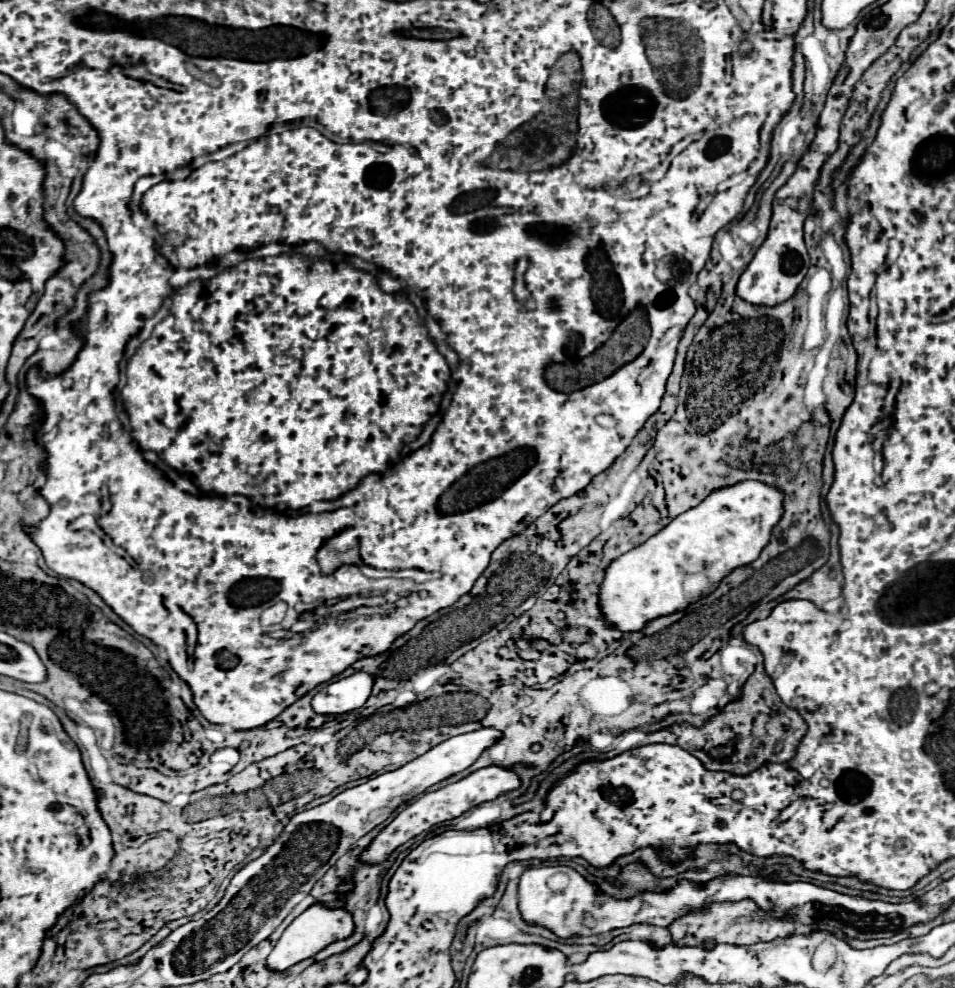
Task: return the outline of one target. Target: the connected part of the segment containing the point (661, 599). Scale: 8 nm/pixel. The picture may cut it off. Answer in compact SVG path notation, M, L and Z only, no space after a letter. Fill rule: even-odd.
M737 482L715 490L699 506L677 516L645 544L609 564L599 590L605 618L619 630L629 632L633 622L641 622L643 628L647 620L683 608L685 594L681 584L685 576L701 572L711 580L721 580L729 570L753 562L769 542L771 528L779 522L781 514L781 490L761 482Z

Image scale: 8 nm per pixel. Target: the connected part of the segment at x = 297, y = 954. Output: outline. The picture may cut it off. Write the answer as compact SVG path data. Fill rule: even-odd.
M311 906L309 910L305 910L301 916L297 916L287 930L283 932L283 936L279 938L277 946L273 948L273 952L267 958L267 966L271 970L287 970L289 966L313 956L315 952L319 952L321 948L325 948L327 944L335 942L337 938L347 938L353 932L353 920L349 918L347 910L325 910L323 906Z

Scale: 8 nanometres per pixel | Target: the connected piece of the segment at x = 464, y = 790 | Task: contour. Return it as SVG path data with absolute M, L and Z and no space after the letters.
M489 766L489 768L481 768L473 774L469 774L467 778L455 782L455 784L449 784L445 788L439 788L435 792L425 792L423 796L411 800L399 814L397 818L381 830L381 834L373 840L373 846L369 846L369 854L365 854L365 862L381 862L385 860L397 846L401 846L403 842L411 840L413 836L421 834L423 830L429 830L431 826L439 824L439 822L445 822L445 820L451 820L451 818L457 818L461 816L463 812L483 804L483 802L489 802L489 800L495 800L499 794L503 792L509 792L509 790L515 790L519 786L519 778L517 774L505 770L505 768L499 768L499 766Z

